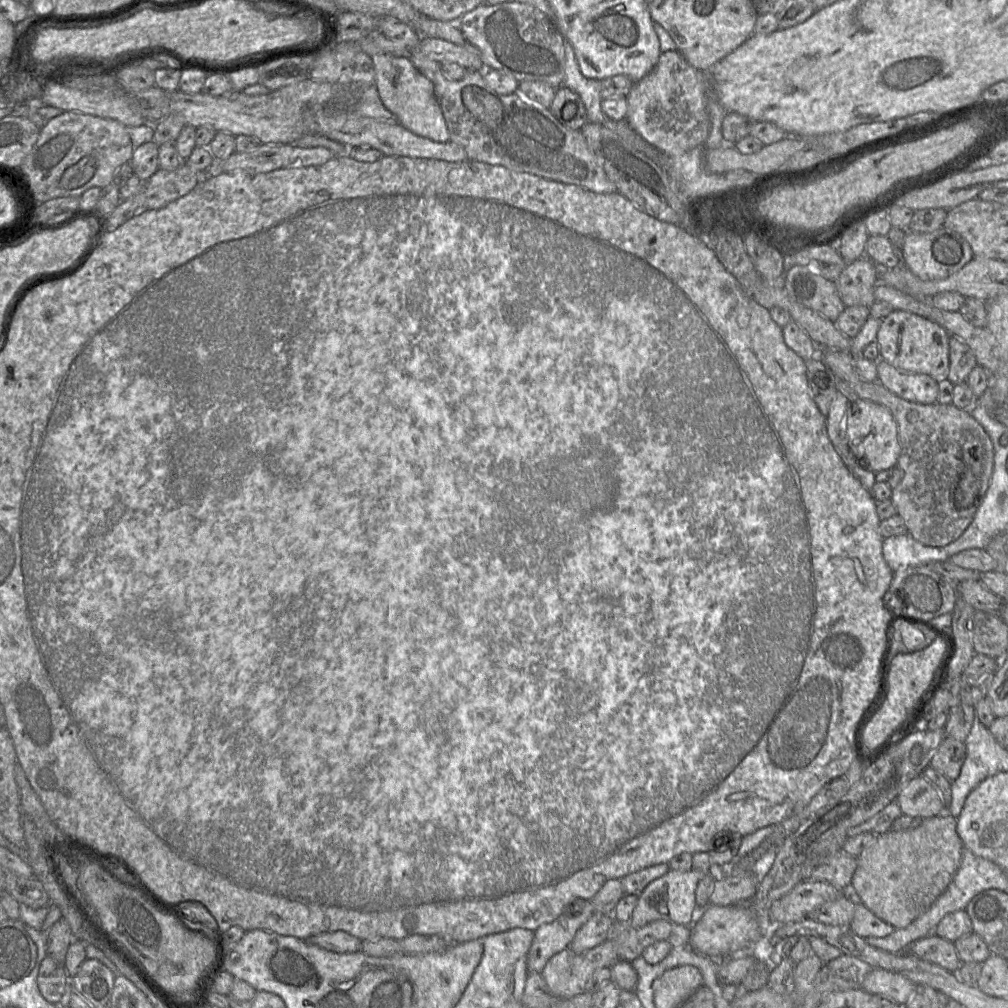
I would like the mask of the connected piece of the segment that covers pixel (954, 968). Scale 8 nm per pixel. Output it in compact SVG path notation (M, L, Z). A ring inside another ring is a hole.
M935 934L911 943L903 954L913 955L931 962L951 973L957 972L962 965L954 943Z

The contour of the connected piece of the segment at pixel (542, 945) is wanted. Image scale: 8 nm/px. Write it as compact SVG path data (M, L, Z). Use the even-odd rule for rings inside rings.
M584 899L575 901L583 904L570 907L570 913L571 908L577 909L576 917L571 917L568 912L534 931L534 938L527 956L528 973L541 973L548 960L568 948L579 928L596 912L591 901Z

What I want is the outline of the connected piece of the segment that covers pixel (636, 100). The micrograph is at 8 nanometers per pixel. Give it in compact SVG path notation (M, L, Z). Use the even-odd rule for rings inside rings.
M677 49L661 53L654 68L627 95L627 122L666 157L681 156L708 138L709 93L713 94L709 74L691 66Z

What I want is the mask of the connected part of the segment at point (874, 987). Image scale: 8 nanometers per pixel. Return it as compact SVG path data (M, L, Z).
M874 968L864 978L861 989L869 994L881 996L900 1006L904 1006L917 992L918 987L900 974Z

